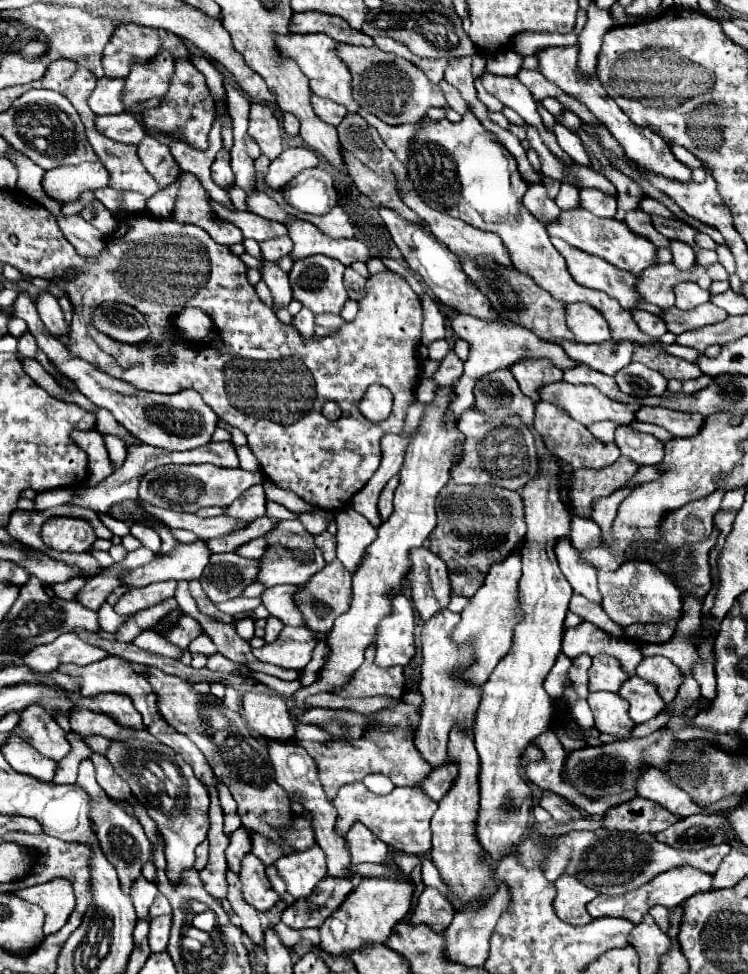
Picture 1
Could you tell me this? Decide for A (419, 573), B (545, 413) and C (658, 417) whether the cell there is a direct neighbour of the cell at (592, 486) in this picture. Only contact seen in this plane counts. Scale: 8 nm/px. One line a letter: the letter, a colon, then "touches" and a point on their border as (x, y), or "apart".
A: apart
B: touches (596, 468)
C: apart

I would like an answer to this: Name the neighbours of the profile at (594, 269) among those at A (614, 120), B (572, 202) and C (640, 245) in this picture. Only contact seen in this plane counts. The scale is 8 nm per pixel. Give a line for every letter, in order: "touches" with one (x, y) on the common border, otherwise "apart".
A: apart
B: apart
C: touches (594, 255)

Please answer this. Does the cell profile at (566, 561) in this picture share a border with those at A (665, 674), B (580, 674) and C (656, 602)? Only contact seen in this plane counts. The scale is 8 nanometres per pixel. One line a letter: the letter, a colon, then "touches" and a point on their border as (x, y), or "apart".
A: apart
B: apart
C: touches (598, 588)

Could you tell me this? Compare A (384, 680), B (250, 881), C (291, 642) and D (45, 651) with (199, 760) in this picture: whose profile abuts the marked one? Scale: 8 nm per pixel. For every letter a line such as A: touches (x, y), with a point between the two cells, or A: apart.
A: apart
B: apart
C: apart
D: touches (83, 665)

